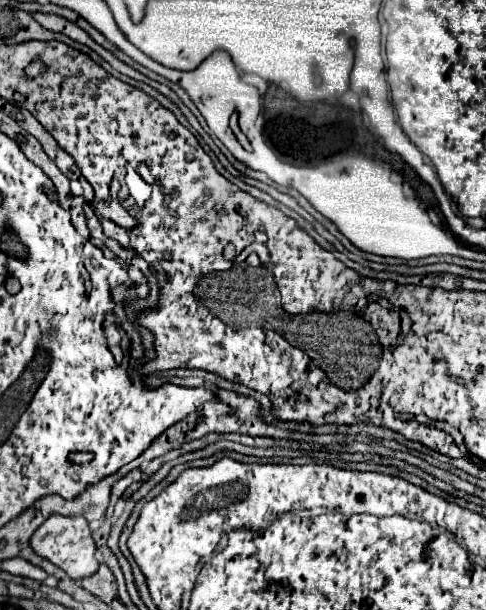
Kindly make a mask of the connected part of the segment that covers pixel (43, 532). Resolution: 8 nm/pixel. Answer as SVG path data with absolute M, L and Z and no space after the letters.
M55 514L51 518L47 518L39 530L35 530L35 534L31 536L29 546L35 550L37 556L53 562L55 566L59 566L61 570L67 572L67 576L71 580L83 580L91 574L95 574L99 570L99 562L95 558L95 542L91 538L91 530L89 524L83 516L61 516Z

